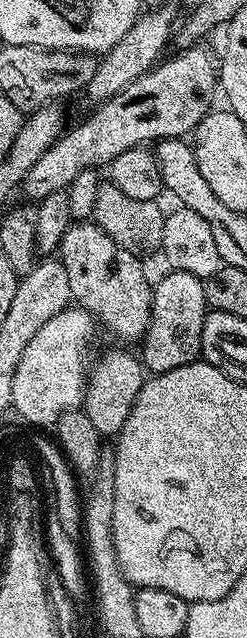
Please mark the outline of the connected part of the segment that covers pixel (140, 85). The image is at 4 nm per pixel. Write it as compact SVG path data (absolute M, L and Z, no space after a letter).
M201 47L183 49L178 54L180 55L170 60L165 59L119 94L97 105L95 107L97 109L88 120L72 130L70 128L65 131L25 174L22 183L22 193L24 192L25 198L28 199L25 201L39 202L50 194L67 190L78 174L86 170L107 167L125 150L161 140L181 139L193 133L202 118L211 111L212 96L216 94L218 88L218 72L213 60L211 62Z

